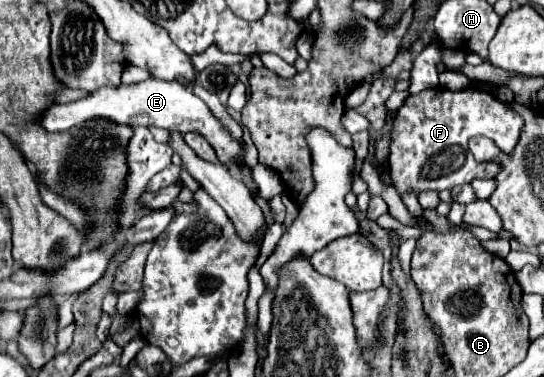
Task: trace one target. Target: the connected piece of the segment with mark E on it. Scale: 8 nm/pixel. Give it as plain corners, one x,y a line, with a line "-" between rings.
147,79
143,83
135,83
135,85
117,85
117,87
101,87
93,93
89,93
85,99
79,101
71,101
65,105
53,105
41,119
41,125
47,131
67,131
73,125
79,125
85,119
91,117
107,117
119,125
155,125
161,129
171,129
171,131
179,131
181,135
195,131
201,133
203,137
207,137
207,141
213,145
213,149
217,151
219,161
229,167
235,169
235,161
243,159
243,147
231,139
231,135
227,133
227,129
213,117
213,113
209,111
209,107
191,93
191,89
183,87
181,83
167,83
167,81
159,81
159,79

